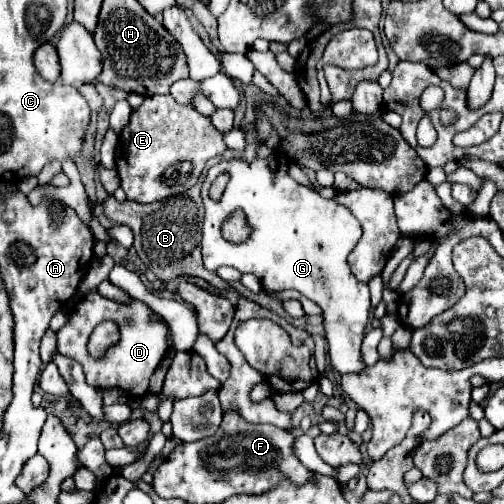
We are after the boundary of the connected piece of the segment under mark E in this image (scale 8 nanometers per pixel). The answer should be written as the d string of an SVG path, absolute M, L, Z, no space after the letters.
M147 96L119 134L115 164L127 198L149 204L189 190L199 180L207 160L225 150L223 136L193 106L177 104L171 96Z

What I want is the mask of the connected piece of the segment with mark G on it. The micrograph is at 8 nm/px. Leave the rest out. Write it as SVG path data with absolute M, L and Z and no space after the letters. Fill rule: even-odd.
M275 152L268 158L257 158L251 163L243 160L221 160L209 168L201 188L205 204L203 220L203 262L207 270L219 266L233 266L241 272L251 272L261 280L265 292L297 290L323 308L325 338L329 342L331 366L341 372L361 372L361 340L369 318L369 288L355 280L349 270L347 256L355 248L361 236L361 226L345 206L335 200L325 200L315 190L297 184L289 172L289 158L283 152ZM227 172L229 182L221 200L209 198L213 180ZM235 210L247 214L247 222L253 234L243 244L227 242L221 234L221 216L229 218Z

